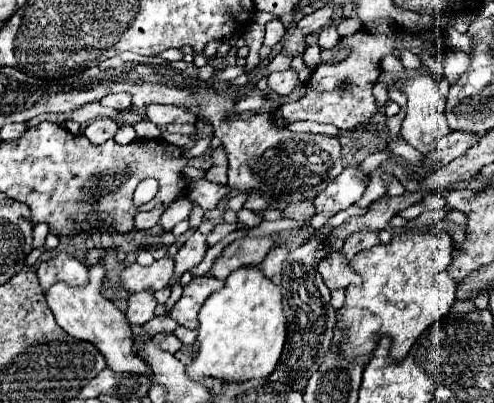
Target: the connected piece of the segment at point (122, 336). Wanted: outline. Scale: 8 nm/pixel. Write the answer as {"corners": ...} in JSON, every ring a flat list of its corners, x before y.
{"corners":[[93,265,89,269,89,285,87,287,67,287,65,283,55,283,47,293,47,305,51,307,55,321,63,331,67,331,71,337,93,343,99,353,105,357,107,367,115,373,135,373,135,375,151,375,151,369,145,365,145,361,133,353,133,333,129,323,125,321,125,315,115,307,113,301,105,301,101,295,105,269,103,265]]}

